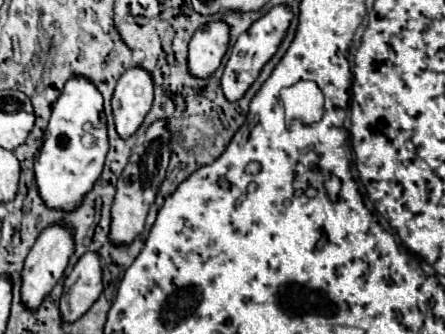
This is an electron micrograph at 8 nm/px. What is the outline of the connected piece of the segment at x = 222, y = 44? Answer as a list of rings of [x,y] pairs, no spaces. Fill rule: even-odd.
[[[208,23],[194,33],[188,47],[188,73],[198,79],[210,77],[228,49],[228,27],[224,23]]]

